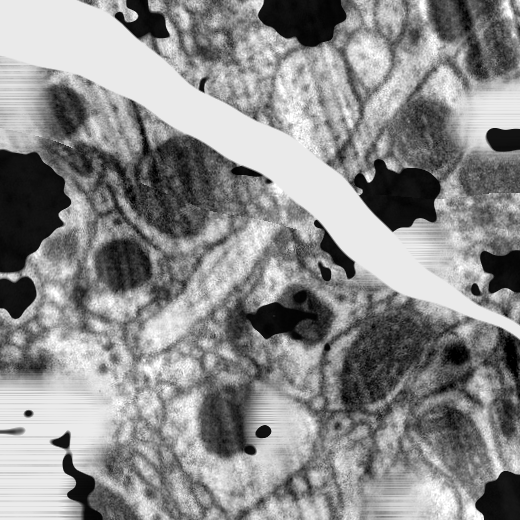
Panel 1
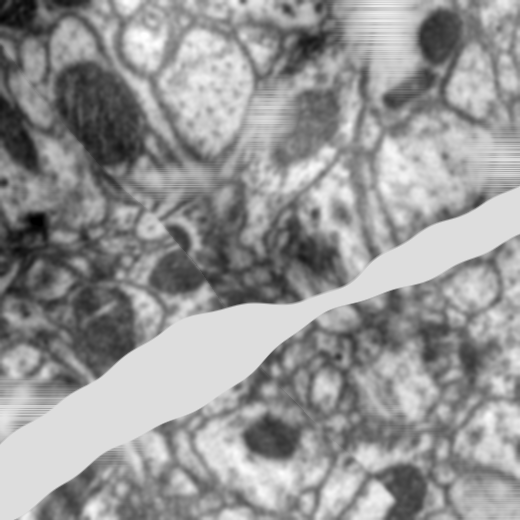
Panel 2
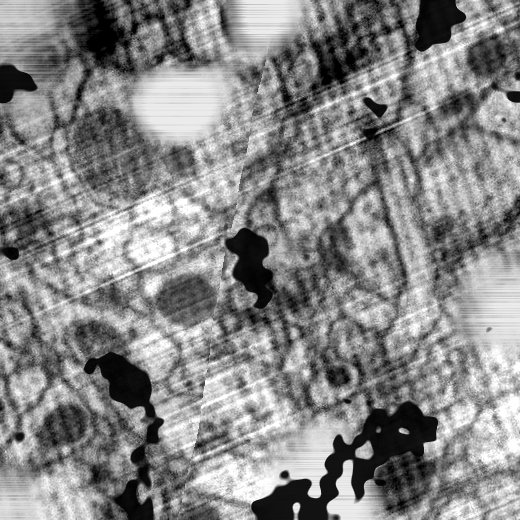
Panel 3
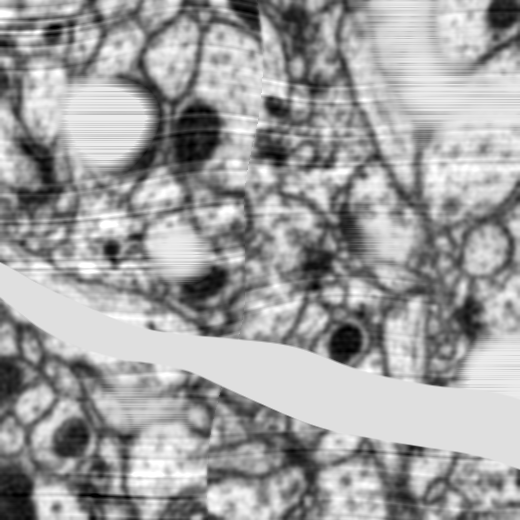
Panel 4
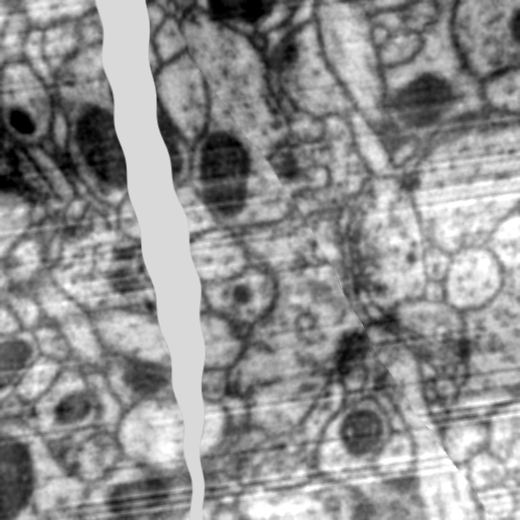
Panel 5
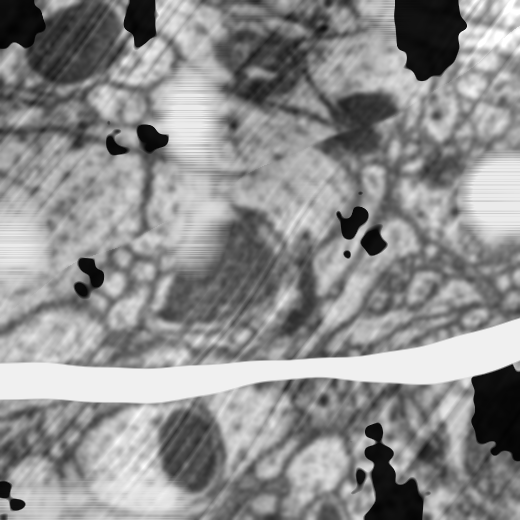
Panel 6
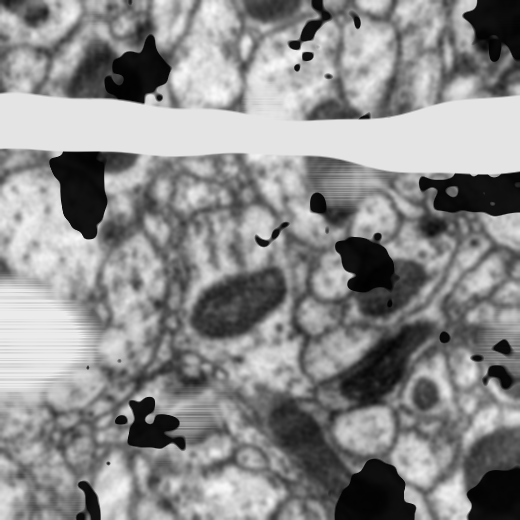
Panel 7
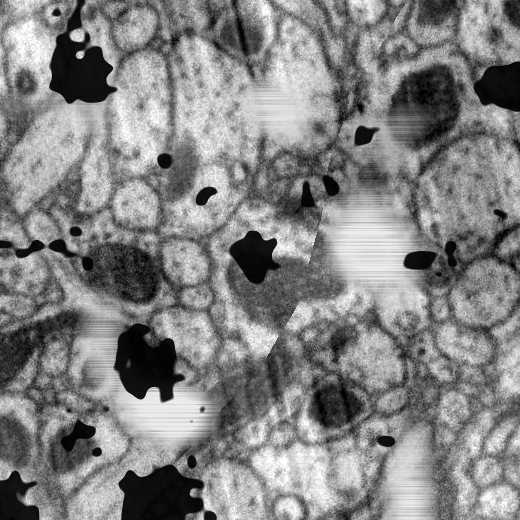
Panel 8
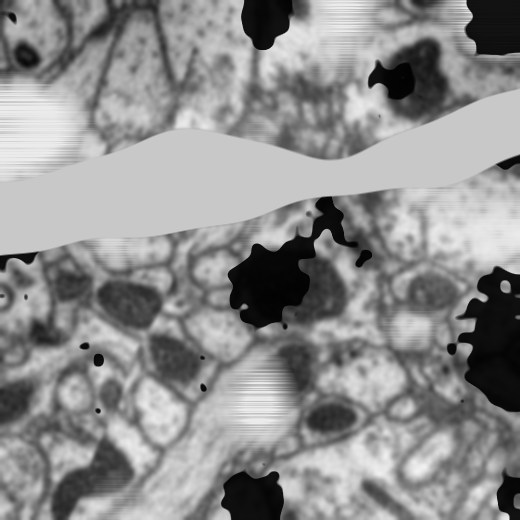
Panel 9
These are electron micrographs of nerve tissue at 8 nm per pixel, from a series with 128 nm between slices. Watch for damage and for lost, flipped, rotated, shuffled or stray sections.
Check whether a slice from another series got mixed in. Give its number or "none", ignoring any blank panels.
6

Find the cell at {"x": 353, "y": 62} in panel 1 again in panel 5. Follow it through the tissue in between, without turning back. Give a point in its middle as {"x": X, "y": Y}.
{"x": 181, "y": 87}

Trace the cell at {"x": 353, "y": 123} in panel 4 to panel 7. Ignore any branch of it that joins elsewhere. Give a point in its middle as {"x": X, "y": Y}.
{"x": 191, "y": 195}

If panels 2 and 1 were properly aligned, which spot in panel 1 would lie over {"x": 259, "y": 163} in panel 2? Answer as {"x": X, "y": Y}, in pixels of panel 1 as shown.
{"x": 203, "y": 217}

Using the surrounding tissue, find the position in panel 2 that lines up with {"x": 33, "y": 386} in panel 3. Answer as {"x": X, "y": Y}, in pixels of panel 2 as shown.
{"x": 36, "y": 352}

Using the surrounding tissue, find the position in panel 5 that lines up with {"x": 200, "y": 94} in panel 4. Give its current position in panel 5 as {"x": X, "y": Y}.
{"x": 218, "y": 129}

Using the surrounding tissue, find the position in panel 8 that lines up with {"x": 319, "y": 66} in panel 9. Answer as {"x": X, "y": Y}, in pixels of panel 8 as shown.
{"x": 314, "y": 133}

